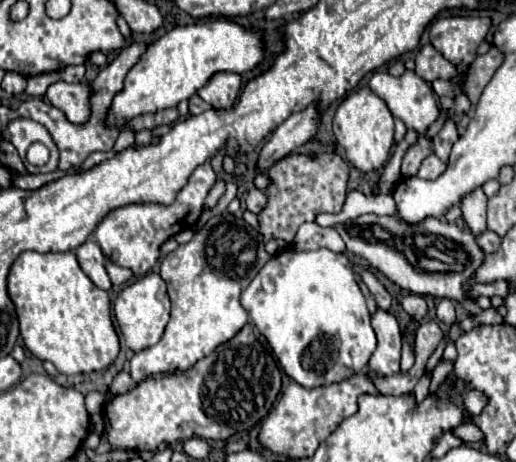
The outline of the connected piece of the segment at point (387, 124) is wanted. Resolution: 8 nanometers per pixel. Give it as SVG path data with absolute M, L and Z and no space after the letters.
M368 86L350 92L338 106L334 116L334 136L338 144L346 150L348 160L362 172L378 170L386 164L392 154L392 136L394 136L394 118L386 102L376 96Z

